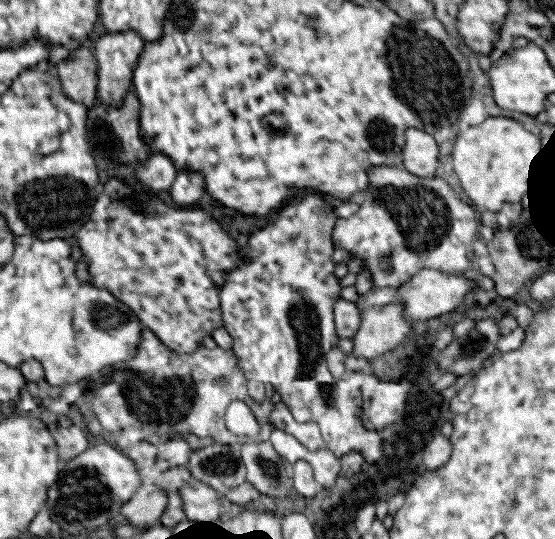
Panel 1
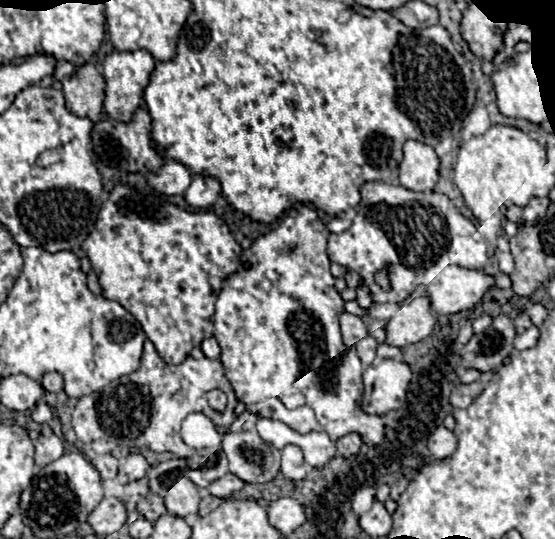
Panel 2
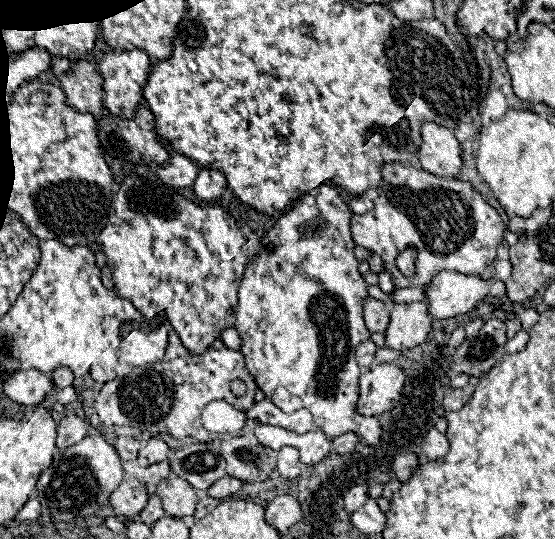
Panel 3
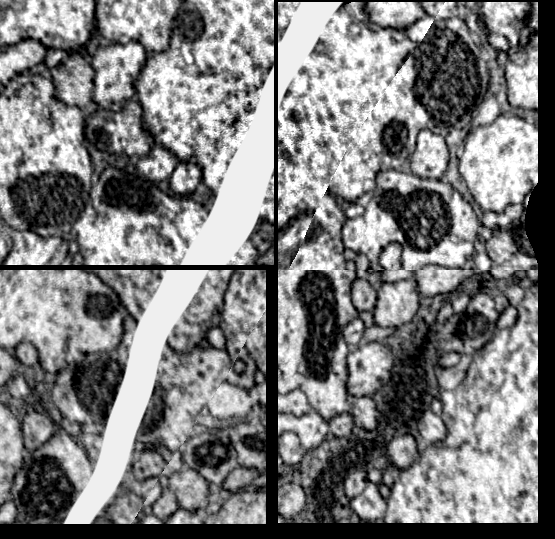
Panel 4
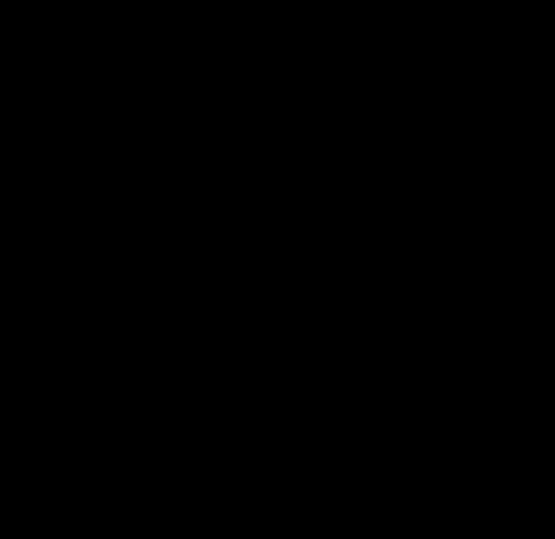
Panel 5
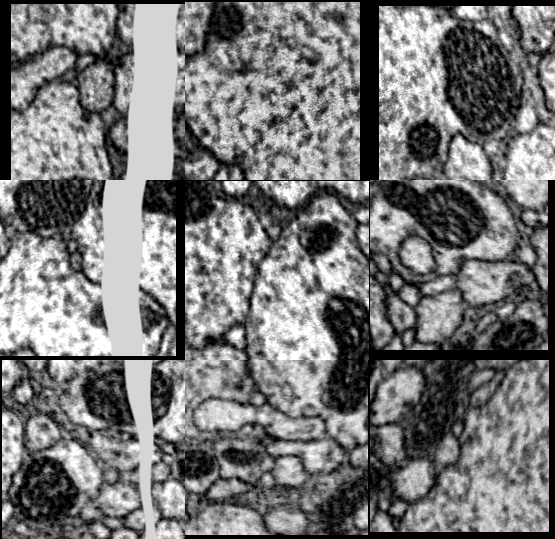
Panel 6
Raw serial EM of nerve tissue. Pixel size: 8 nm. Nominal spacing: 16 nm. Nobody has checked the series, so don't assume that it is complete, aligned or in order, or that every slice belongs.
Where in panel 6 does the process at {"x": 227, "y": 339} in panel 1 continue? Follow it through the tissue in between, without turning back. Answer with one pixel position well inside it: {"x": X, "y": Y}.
{"x": 237, "y": 336}

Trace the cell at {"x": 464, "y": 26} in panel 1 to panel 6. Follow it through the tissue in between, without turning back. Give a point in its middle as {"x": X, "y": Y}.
{"x": 539, "y": 12}

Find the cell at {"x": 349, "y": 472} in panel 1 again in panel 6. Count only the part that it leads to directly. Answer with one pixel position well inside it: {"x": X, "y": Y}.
{"x": 362, "y": 456}

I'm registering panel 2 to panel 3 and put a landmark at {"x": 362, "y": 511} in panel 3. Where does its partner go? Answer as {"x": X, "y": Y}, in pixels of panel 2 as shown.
{"x": 369, "y": 513}

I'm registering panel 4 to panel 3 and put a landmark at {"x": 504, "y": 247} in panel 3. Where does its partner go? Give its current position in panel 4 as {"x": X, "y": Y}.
{"x": 480, "y": 241}

